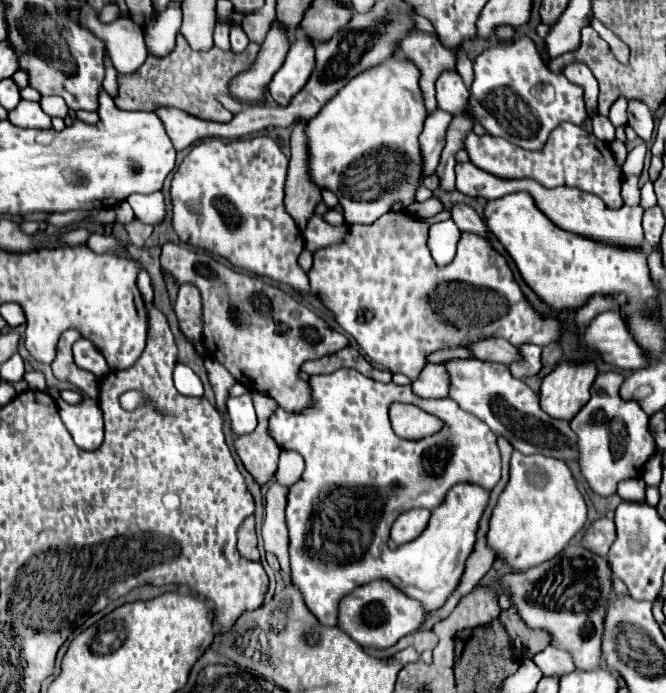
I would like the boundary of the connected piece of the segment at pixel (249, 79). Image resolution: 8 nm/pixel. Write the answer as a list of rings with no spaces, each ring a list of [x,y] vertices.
[[[279,20],[271,24],[271,30],[261,46],[261,52],[245,74],[239,74],[231,82],[231,94],[241,102],[257,102],[265,98],[267,84],[271,82],[273,74],[283,66],[285,56],[289,52],[291,40],[287,36],[287,26]]]

